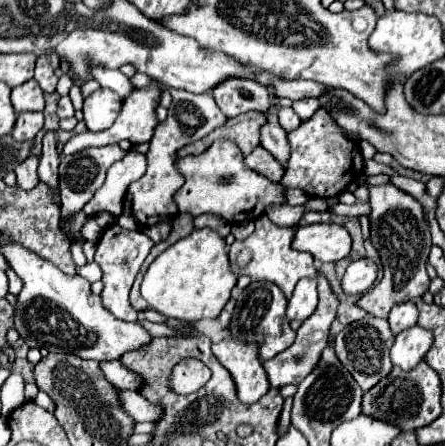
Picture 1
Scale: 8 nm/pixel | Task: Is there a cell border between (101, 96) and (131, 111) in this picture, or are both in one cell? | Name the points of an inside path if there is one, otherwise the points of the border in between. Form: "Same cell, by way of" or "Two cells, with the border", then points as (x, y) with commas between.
Two cells, with the border (88, 130), (97, 132), (104, 131), (105, 129), (111, 127), (111, 125), (117, 120), (117, 117), (121, 112), (122, 100)

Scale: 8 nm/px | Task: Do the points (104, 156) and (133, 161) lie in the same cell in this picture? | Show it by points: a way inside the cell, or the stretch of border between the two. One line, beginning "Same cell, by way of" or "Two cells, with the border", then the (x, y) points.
Two cells, with the border (82, 210), (85, 203), (90, 201), (93, 195), (103, 186), (107, 171), (117, 161), (120, 161), (126, 153)

